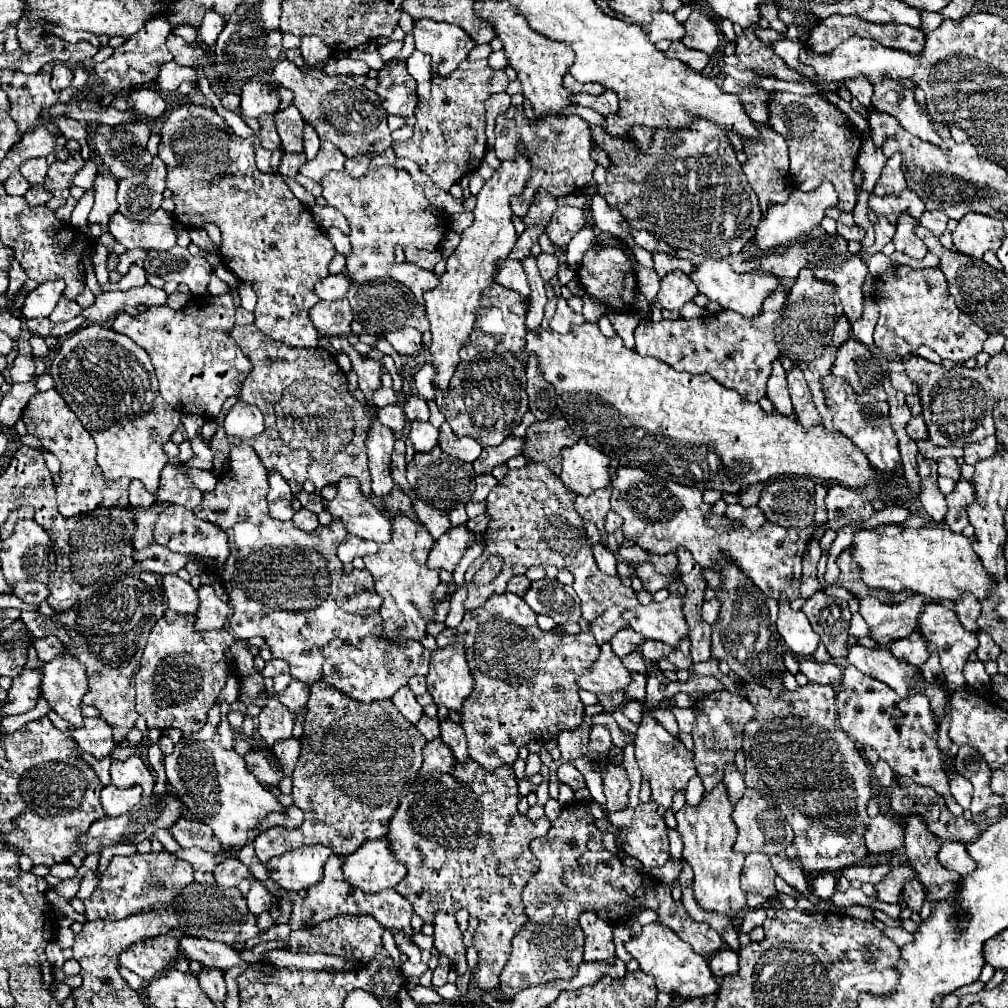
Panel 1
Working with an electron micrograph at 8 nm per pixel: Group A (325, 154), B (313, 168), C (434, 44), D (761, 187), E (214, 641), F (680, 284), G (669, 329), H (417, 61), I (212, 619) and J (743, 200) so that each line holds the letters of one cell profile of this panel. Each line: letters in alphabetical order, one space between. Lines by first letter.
A B
C
D
E
F
G
H
I
J

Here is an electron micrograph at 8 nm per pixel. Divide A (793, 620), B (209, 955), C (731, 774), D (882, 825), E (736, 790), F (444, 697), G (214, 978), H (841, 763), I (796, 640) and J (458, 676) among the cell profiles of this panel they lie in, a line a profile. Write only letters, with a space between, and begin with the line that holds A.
A I
B
C E
D
F J
G
H

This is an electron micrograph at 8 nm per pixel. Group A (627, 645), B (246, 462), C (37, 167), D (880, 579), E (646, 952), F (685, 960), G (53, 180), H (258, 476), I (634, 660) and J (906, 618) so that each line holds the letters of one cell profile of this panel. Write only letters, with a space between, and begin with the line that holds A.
A
B H
C
D
E F
G
I
J

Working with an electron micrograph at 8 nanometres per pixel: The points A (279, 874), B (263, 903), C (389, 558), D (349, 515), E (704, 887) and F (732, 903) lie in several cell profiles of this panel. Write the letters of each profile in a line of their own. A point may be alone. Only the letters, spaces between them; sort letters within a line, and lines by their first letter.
A
B
C
D
E F

